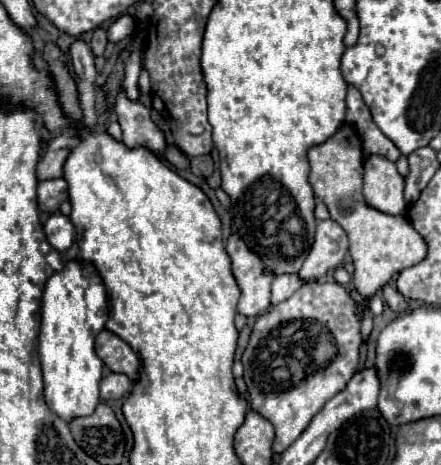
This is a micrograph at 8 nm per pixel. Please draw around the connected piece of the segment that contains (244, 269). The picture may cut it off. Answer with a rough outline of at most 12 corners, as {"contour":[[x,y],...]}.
{"contour":[[237,229],[225,247],[245,317],[271,305],[273,273]]}

